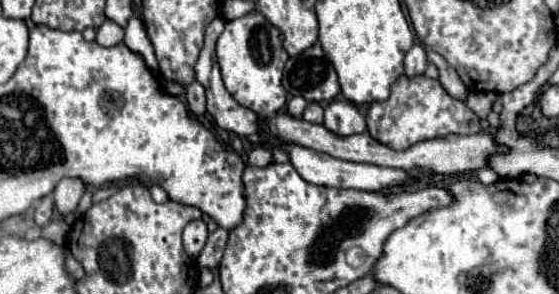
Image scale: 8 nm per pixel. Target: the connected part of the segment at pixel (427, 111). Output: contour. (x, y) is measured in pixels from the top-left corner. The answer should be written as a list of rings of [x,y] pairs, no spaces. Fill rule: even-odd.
[[[426,75],[398,77],[390,89],[390,99],[372,103],[366,121],[368,121],[368,133],[376,137],[376,141],[392,149],[408,149],[422,139],[444,137],[450,133],[472,135],[482,131],[478,115],[472,109],[468,109],[464,101],[450,97],[440,85],[440,81],[428,79]]]

